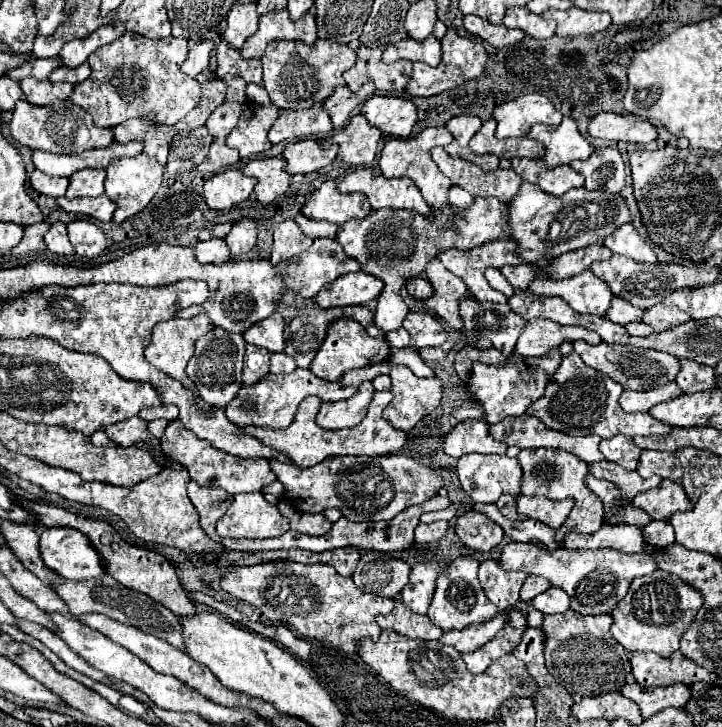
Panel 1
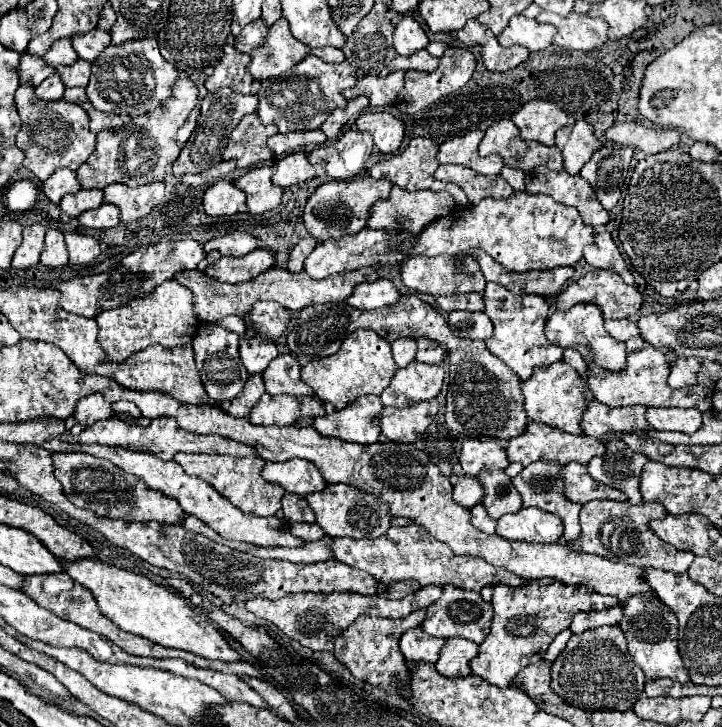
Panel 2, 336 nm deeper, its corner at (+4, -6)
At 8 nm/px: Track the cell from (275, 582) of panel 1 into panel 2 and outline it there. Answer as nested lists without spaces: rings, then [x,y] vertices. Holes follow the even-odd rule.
[[[420,587],[416,593],[408,595],[406,599],[400,601],[386,601],[382,597],[364,597],[364,595],[354,595],[350,591],[336,591],[330,595],[318,595],[318,593],[302,593],[302,595],[286,595],[282,599],[248,599],[246,607],[254,611],[256,617],[262,617],[270,623],[274,623],[278,629],[282,629],[292,641],[300,643],[302,647],[314,649],[314,651],[332,651],[334,649],[334,639],[342,635],[348,625],[352,625],[358,615],[378,615],[378,617],[406,617],[416,609],[428,607],[442,595],[442,587]]]

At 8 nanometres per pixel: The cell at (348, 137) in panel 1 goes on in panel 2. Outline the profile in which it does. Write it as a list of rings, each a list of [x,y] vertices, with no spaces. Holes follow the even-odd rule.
[[[350,129],[340,139],[326,147],[326,173],[332,179],[352,179],[360,171],[364,171],[364,163],[372,155],[372,139],[366,131]]]

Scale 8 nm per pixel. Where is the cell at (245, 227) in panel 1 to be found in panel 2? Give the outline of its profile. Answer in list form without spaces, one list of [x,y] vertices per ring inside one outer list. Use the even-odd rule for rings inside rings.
[[[228,233],[216,239],[210,239],[204,245],[204,251],[218,249],[226,257],[244,257],[256,249],[256,239],[250,233]]]

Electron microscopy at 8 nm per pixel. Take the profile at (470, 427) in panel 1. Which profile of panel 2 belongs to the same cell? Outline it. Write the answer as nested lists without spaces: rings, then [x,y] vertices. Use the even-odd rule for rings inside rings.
[[[466,439],[460,451],[460,465],[466,475],[478,475],[482,469],[506,469],[510,465],[506,451],[496,441]]]

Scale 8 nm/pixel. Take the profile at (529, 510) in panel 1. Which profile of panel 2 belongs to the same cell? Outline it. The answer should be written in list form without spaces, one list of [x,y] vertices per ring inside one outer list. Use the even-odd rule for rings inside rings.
[[[522,507],[518,513],[500,517],[496,533],[504,539],[554,543],[562,537],[562,519],[536,507]]]

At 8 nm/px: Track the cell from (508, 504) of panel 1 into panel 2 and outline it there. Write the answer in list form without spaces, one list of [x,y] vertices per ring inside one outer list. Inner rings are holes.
[[[484,469],[480,471],[480,483],[486,489],[486,497],[482,505],[486,507],[492,519],[500,519],[506,513],[518,513],[522,509],[522,497],[512,485],[510,477],[500,469]]]

